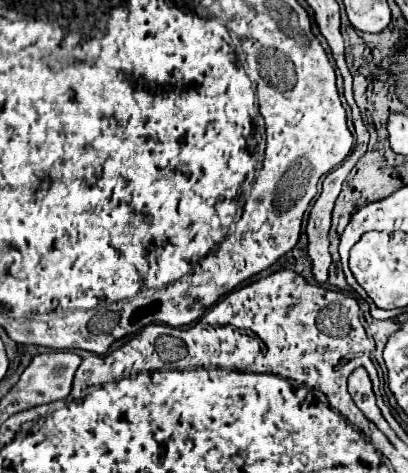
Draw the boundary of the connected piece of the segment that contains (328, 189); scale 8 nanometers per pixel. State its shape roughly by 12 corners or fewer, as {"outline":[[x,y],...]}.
{"outline":[[353,146],[343,166],[327,174],[307,222],[313,278],[327,282],[329,226],[345,176],[367,150]]}

